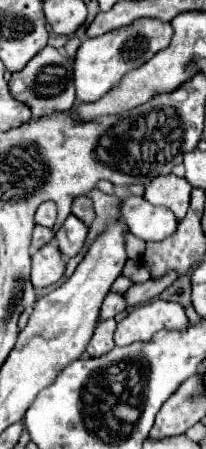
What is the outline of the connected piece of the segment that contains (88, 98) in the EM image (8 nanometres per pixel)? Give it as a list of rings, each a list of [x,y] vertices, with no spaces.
[[[140,18],[128,28],[120,28],[116,32],[108,32],[100,38],[86,38],[78,48],[74,60],[74,84],[76,84],[76,98],[80,102],[94,102],[102,98],[106,92],[116,88],[120,78],[146,64],[154,54],[164,50],[170,44],[172,26],[168,22],[156,18]]]

